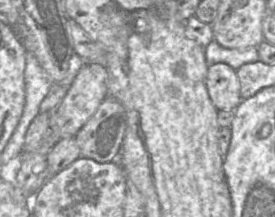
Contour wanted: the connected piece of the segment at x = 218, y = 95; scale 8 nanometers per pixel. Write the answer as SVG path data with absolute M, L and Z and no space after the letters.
M219 62L208 66L205 84L217 110L235 110L242 100L236 70L226 63Z

